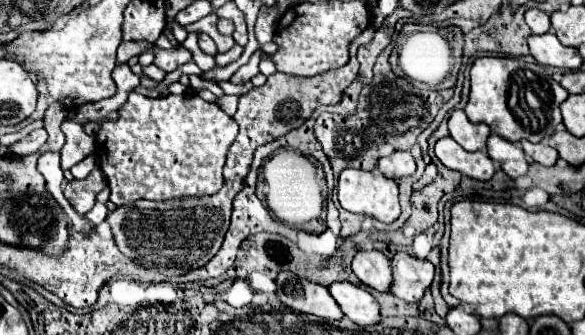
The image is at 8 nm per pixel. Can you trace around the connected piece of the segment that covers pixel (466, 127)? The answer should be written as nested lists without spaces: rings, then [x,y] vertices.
[[[455,109],[449,117],[449,135],[467,151],[479,151],[485,147],[489,127],[485,123],[471,123],[465,111]]]

